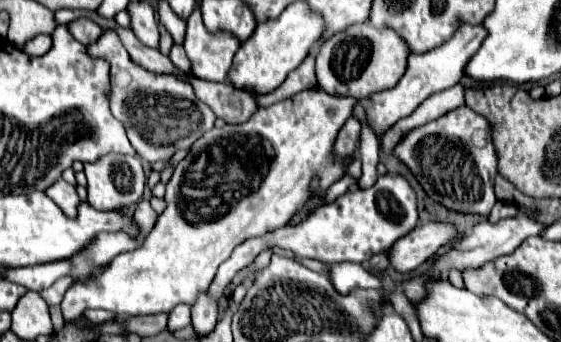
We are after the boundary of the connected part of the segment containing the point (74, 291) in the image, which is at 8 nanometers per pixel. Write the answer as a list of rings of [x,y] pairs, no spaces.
[[[313,87],[313,89],[301,91],[301,93],[285,99],[285,101],[279,101],[279,103],[275,103],[275,105],[271,105],[271,107],[259,109],[249,121],[245,121],[245,123],[241,123],[241,125],[225,125],[223,129],[217,129],[217,127],[215,127],[215,129],[207,131],[203,137],[199,137],[199,139],[191,145],[191,149],[187,151],[187,155],[183,157],[183,161],[177,163],[177,167],[175,167],[175,171],[173,171],[173,175],[171,175],[171,179],[169,179],[169,183],[167,183],[167,191],[165,191],[165,203],[167,203],[167,207],[165,207],[165,211],[159,215],[159,219],[157,219],[153,231],[147,235],[143,247],[137,249],[137,251],[129,251],[129,253],[121,253],[121,255],[113,257],[111,263],[105,267],[105,271],[99,273],[95,279],[89,279],[87,283],[85,283],[85,281],[83,281],[83,283],[81,283],[81,281],[73,283],[73,285],[67,289],[67,293],[65,293],[63,301],[61,301],[63,319],[65,319],[65,321],[79,319],[79,305],[81,305],[83,309],[115,311],[119,317],[121,317],[121,315],[169,313],[169,311],[171,311],[173,307],[177,307],[179,303],[193,305],[193,303],[197,301],[199,293],[205,293],[205,291],[209,289],[209,285],[211,285],[211,281],[213,281],[213,277],[215,277],[215,273],[217,273],[217,267],[219,267],[223,261],[229,259],[231,251],[233,251],[239,243],[243,243],[243,241],[247,241],[247,239],[251,239],[251,237],[261,237],[261,235],[265,235],[267,231],[273,231],[273,229],[277,229],[277,227],[287,225],[287,219],[291,219],[291,215],[299,209],[299,203],[305,203],[305,201],[307,201],[307,197],[309,197],[309,181],[313,179],[313,175],[319,175],[319,177],[321,177],[321,187],[333,185],[333,183],[343,175],[343,165],[337,163],[337,161],[331,157],[331,151],[333,151],[335,135],[339,133],[339,127],[343,127],[343,123],[345,123],[347,117],[351,115],[351,109],[353,109],[355,103],[357,103],[357,101],[351,99],[351,97],[327,95],[325,91],[319,91],[319,87]]]

